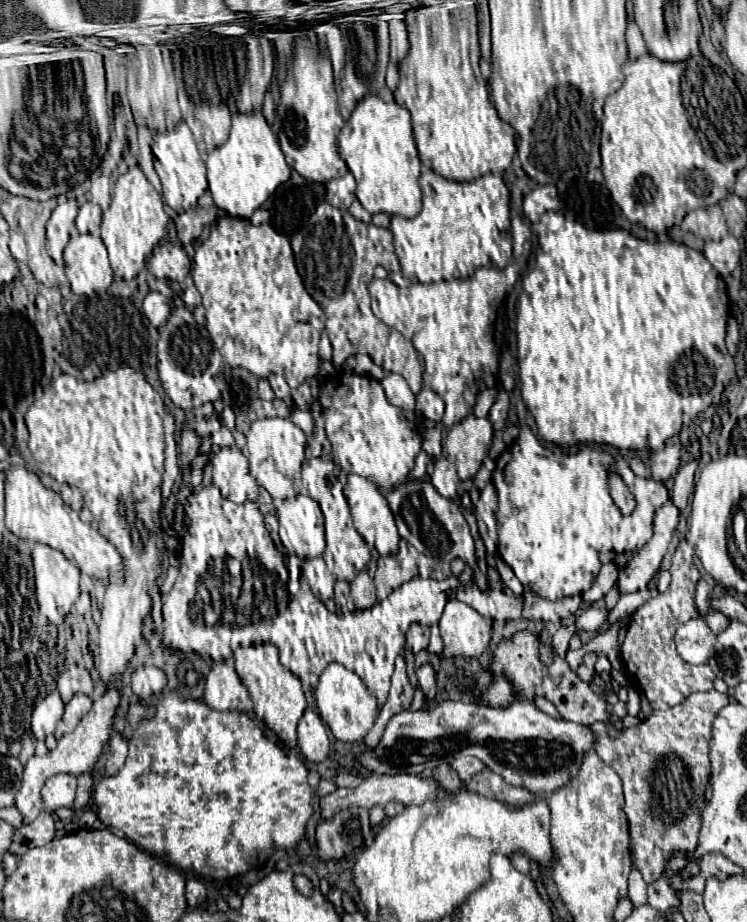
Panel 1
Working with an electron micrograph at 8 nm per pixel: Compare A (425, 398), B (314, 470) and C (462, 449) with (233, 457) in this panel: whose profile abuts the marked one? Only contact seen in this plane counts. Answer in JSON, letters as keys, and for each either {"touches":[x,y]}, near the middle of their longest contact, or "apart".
{"A":"apart","B":"apart","C":"apart"}

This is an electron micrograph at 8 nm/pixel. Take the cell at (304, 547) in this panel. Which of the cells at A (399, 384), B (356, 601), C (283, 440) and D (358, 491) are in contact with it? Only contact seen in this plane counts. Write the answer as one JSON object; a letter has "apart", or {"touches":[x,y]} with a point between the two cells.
{"A":"apart","B":"apart","C":{"touches":[292,496]},"D":"apart"}

